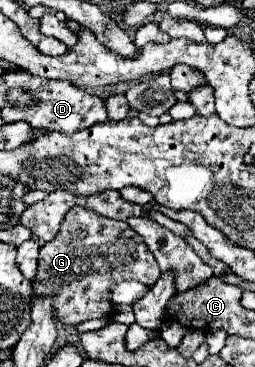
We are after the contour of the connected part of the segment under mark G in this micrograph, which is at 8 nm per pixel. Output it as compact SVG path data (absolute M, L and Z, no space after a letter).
M73 207L61 227L59 235L55 235L53 241L47 241L41 251L39 251L39 269L33 279L33 293L37 295L55 295L55 313L61 319L61 323L67 325L77 325L87 319L111 319L115 315L115 305L111 303L111 287L125 281L125 279L135 279L145 285L153 285L159 279L161 271L155 263L155 257L151 251L147 251L147 245L131 227L127 227L125 221L115 221L101 217L89 209L83 207Z

